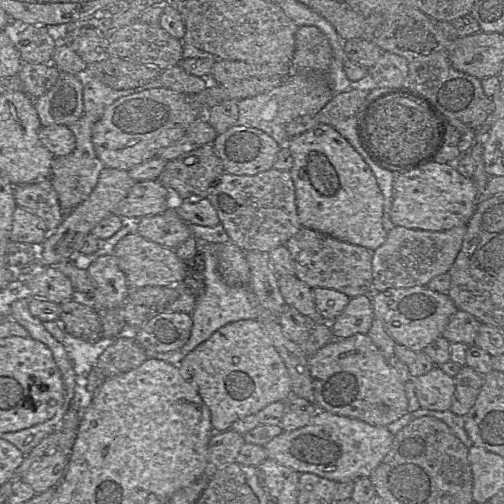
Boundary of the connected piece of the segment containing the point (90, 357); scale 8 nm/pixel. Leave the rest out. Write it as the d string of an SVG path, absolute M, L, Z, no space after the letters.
M66 334L62 342L76 373L76 384L85 388L88 375L96 366L99 356L113 343L115 338L101 337L95 341L84 341Z

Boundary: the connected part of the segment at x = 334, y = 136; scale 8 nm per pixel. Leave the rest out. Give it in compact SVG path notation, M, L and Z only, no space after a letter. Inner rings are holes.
M323 124L291 138L285 147L293 157L289 172L302 227L371 251L379 248L388 234L384 226L384 197L369 165L353 146L331 125Z

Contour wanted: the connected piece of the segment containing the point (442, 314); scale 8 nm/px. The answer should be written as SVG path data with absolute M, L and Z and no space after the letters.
M427 286L390 288L372 292L369 296L375 318L382 322L394 342L414 352L423 352L430 343L442 336L449 320L458 311L448 293L436 292Z

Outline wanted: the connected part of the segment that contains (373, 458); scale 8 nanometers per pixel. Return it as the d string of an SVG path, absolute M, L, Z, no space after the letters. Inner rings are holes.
M318 410L302 428L283 431L264 448L267 458L301 473L313 473L337 483L370 478L391 449L394 435L385 426L373 426L362 420Z

